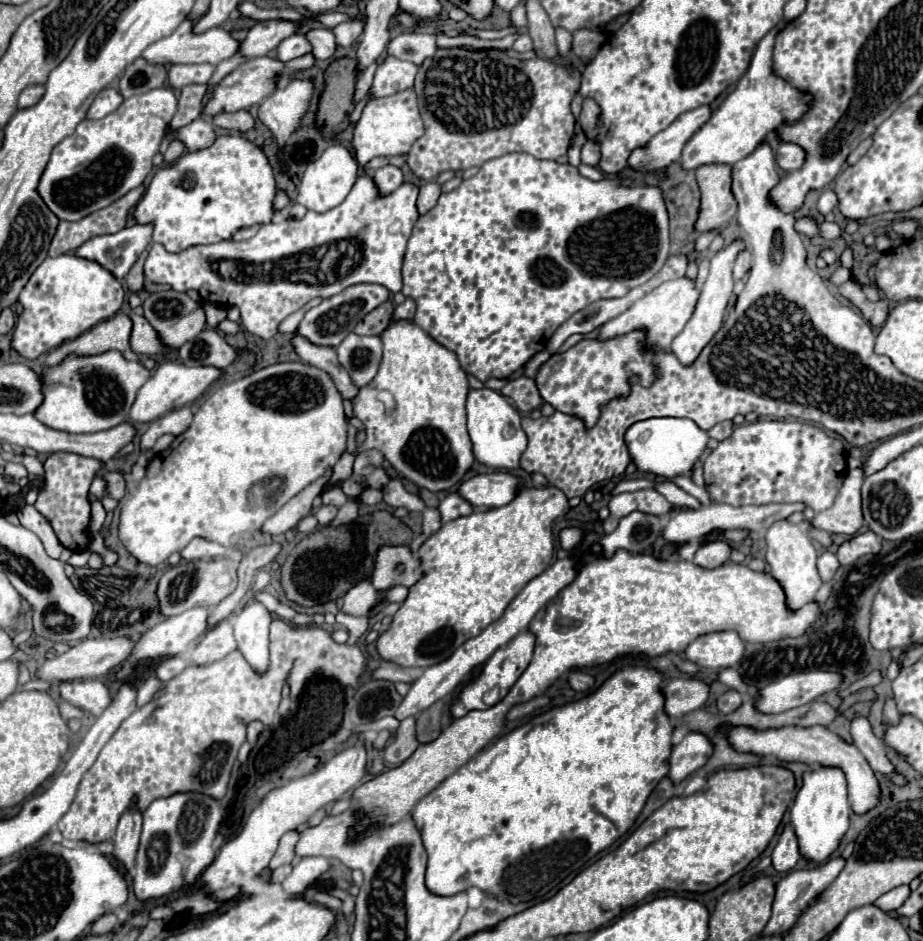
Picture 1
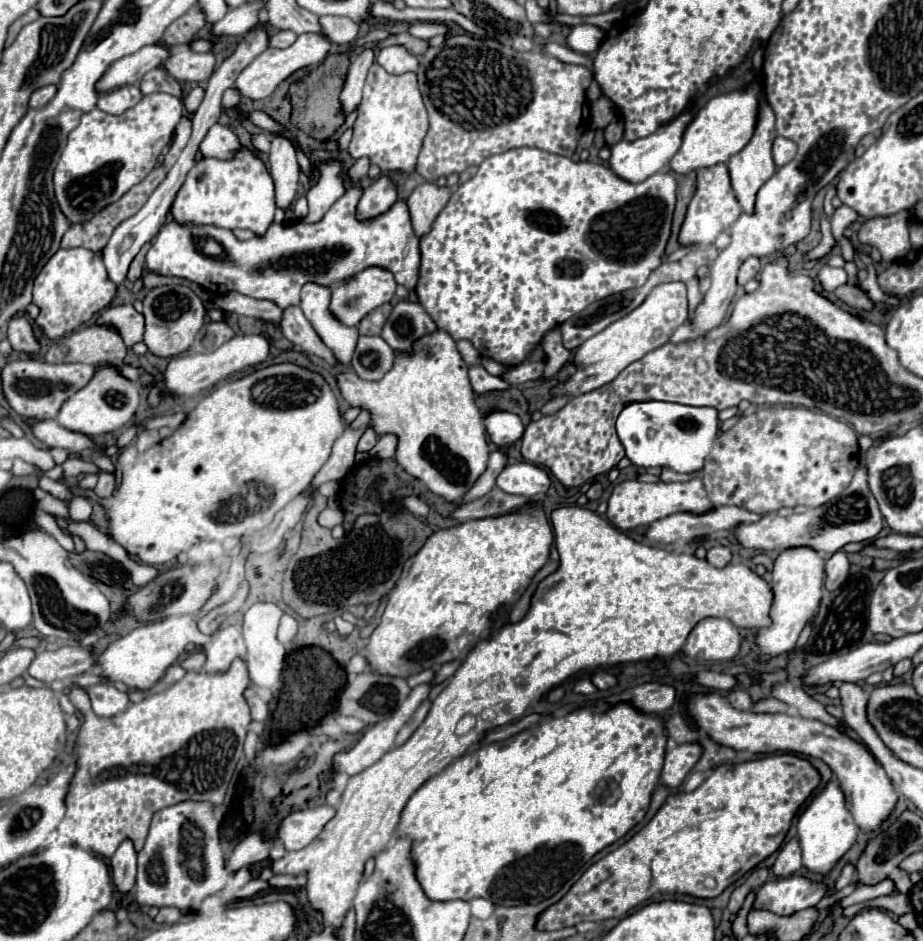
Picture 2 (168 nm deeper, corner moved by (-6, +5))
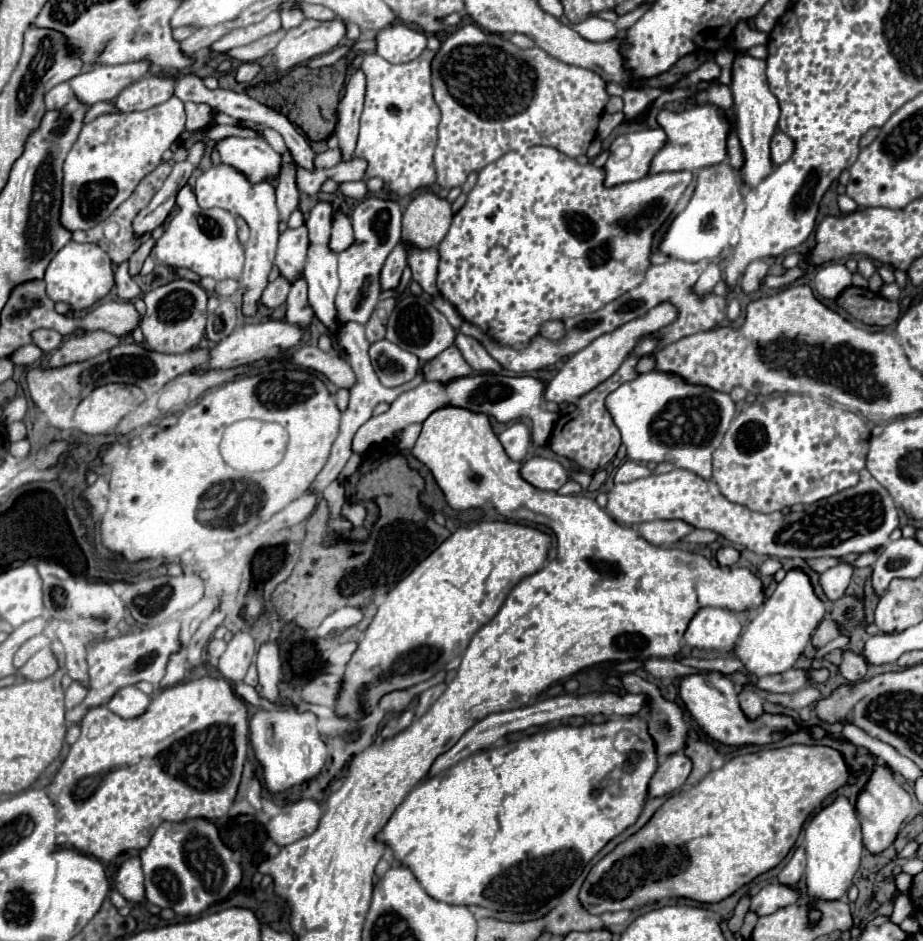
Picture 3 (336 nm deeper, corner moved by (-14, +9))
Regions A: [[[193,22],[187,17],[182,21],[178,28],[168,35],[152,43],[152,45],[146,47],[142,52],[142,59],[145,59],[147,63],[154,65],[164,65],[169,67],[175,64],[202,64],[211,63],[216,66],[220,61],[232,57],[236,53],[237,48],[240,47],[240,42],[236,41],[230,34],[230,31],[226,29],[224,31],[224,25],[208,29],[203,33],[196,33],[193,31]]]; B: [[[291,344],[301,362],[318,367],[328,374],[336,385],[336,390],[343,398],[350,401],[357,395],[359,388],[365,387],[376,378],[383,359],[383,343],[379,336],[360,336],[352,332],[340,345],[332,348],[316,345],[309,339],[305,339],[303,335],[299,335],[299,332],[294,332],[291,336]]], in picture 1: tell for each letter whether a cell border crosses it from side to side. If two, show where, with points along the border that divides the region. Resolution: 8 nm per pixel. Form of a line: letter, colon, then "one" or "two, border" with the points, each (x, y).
A: one
B: two, border (335, 348), (337, 361), (348, 373), (349, 378), (359, 387)

